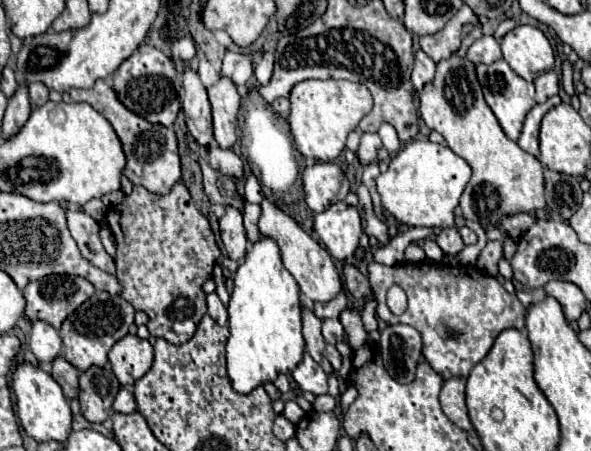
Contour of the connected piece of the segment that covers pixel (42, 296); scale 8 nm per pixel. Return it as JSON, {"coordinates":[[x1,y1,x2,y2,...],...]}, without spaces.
{"coordinates":[[50,275,28,283,22,293,26,299,24,315,30,323,44,319,54,329,60,329,62,321,94,295,94,285,82,277]]}

